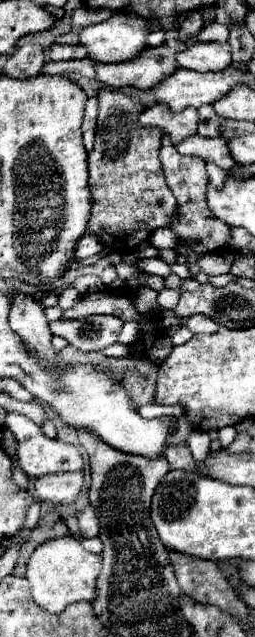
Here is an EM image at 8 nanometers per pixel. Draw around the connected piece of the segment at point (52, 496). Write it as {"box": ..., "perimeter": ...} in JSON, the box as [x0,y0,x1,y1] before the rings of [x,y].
{"box":[31,473,83,503],"perimeter":[[[53,473],[31,481],[35,497],[41,501],[71,503],[83,485],[83,473]]]}

